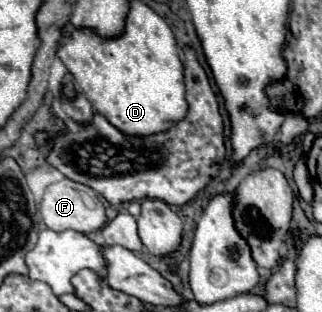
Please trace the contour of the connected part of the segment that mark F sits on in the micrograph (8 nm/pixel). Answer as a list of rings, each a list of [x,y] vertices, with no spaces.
[[[62,179],[62,181],[46,187],[44,197],[40,201],[40,217],[44,219],[46,227],[52,231],[74,229],[78,233],[92,233],[92,231],[98,231],[106,223],[104,207],[98,201],[96,193],[90,187],[70,181],[70,179]]]

